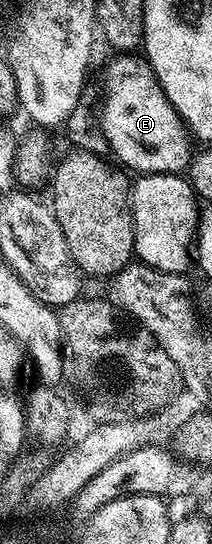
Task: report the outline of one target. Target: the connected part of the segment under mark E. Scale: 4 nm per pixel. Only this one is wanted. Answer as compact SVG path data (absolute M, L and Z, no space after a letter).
M120 52L115 55L116 59L109 64L104 70L104 90L102 86L102 104L104 100L104 107L98 110L98 117L101 128L104 130L105 140L108 141L109 151L114 155L116 153L115 161L119 163L121 167L127 168L129 171L137 170L135 173L137 175L143 176L145 174L180 174L181 171L189 165L190 159L194 153L194 147L188 143L188 134L190 138L190 130L186 125L180 114L172 107L170 100L162 92L162 88L158 84L158 80L154 76L154 72L148 67L147 61L143 57L137 56L132 52Z

